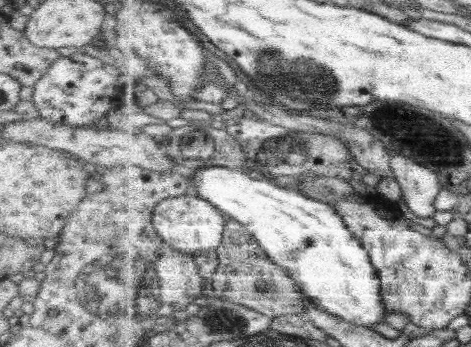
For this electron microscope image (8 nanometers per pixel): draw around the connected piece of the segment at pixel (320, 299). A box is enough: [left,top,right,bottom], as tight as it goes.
[191,167,388,330]

